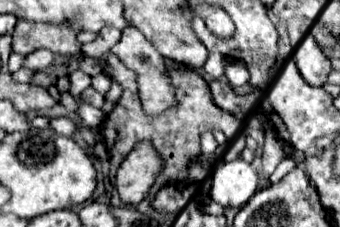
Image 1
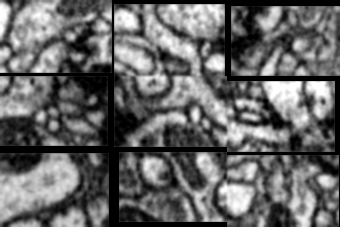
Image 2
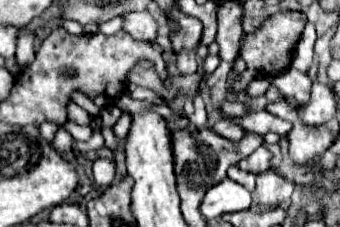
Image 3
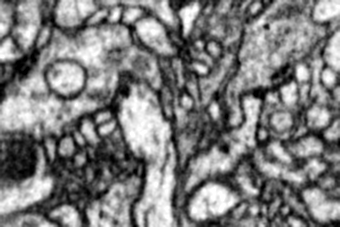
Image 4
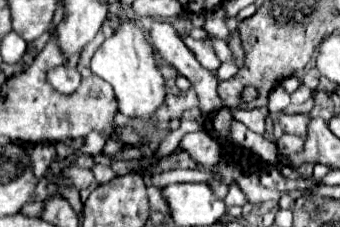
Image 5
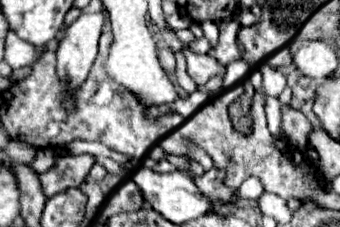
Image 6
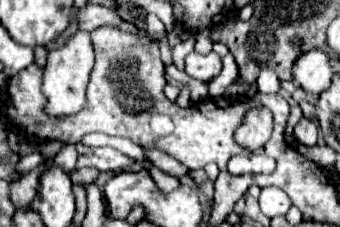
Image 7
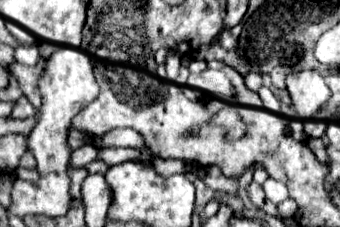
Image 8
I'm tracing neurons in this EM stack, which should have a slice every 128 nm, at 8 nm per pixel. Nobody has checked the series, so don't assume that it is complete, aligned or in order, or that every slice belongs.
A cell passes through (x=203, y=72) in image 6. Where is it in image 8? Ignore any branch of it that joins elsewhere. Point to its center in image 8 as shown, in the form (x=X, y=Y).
(x=210, y=81)

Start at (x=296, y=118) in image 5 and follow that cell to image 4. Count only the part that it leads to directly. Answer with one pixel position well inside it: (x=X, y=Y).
(x=283, y=122)

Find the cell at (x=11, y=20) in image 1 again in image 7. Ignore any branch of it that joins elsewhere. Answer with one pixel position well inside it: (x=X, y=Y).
(x=16, y=58)

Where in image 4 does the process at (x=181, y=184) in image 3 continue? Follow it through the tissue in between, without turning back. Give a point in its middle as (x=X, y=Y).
(x=225, y=153)

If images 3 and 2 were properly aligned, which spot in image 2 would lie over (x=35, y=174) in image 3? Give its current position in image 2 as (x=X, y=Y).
(x=30, y=175)

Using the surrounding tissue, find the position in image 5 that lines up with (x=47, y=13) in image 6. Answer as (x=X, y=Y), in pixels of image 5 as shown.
(x=43, y=9)

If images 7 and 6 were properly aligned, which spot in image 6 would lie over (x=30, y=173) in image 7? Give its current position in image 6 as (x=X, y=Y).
(x=35, y=178)

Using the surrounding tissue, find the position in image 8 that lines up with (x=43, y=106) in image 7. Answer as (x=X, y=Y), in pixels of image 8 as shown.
(x=47, y=96)

